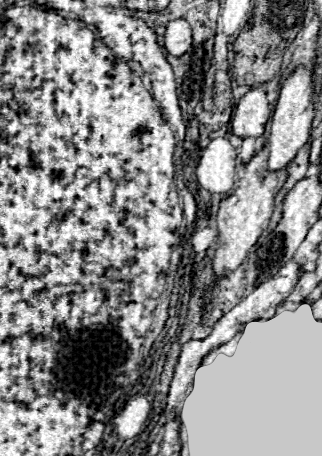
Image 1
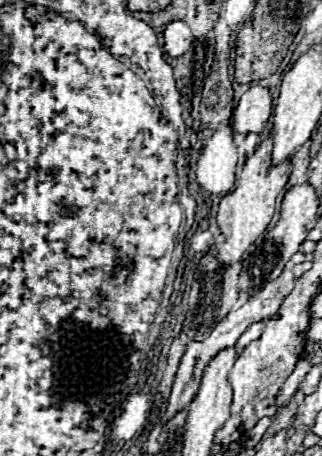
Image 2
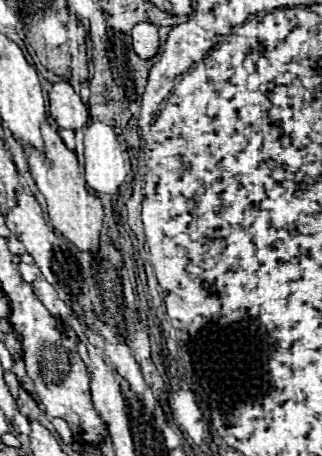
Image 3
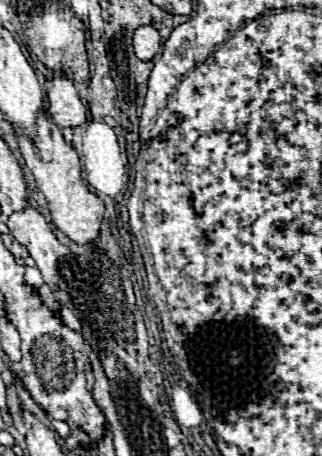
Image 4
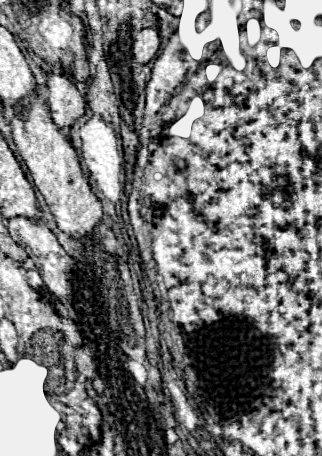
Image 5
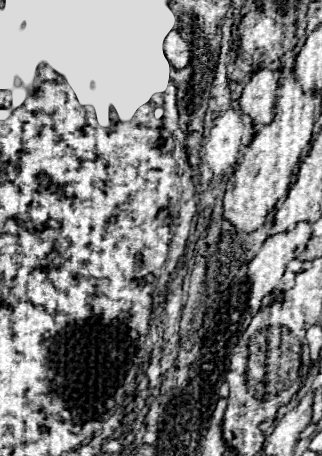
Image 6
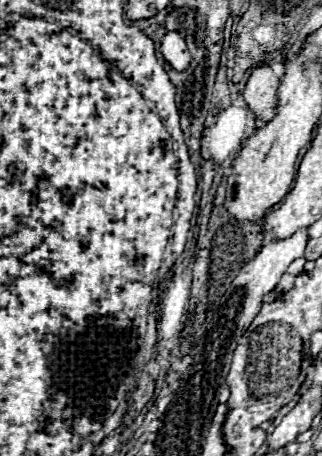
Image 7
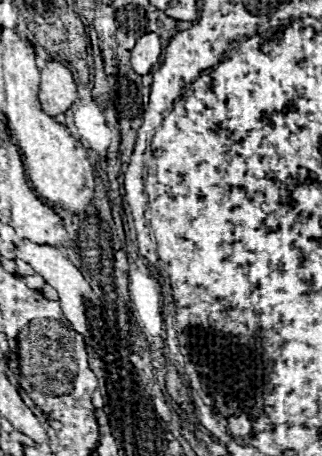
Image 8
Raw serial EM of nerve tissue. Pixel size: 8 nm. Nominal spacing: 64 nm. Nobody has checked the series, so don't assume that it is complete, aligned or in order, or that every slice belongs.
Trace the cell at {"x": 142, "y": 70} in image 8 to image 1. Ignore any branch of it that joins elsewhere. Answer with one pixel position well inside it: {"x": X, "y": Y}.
{"x": 177, "y": 35}

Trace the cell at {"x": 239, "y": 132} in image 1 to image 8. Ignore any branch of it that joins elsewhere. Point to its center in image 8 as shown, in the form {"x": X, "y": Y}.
{"x": 57, "y": 89}

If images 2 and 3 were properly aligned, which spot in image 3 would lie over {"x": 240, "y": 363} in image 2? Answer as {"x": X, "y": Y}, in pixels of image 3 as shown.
{"x": 81, "y": 363}

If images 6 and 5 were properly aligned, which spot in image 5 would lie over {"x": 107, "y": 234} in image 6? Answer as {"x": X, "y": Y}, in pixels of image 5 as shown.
{"x": 214, "y": 234}

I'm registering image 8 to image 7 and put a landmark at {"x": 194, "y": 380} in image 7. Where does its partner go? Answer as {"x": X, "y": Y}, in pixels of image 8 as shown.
{"x": 127, "y": 380}

